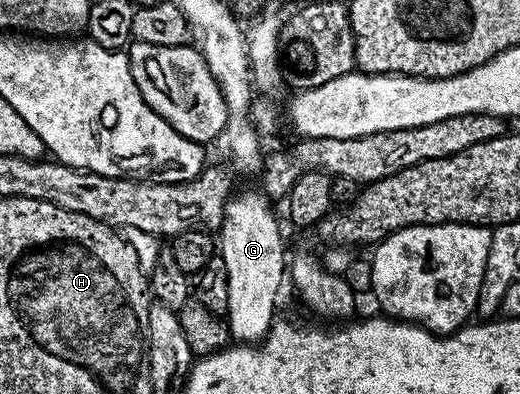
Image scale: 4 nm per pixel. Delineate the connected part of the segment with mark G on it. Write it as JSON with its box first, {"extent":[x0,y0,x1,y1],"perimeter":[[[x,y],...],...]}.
{"extent":[220,192,288,343],"perimeter":[[[261,192],[242,193],[231,196],[226,202],[226,218],[222,220],[220,230],[220,255],[228,271],[228,311],[226,317],[230,326],[230,335],[238,343],[258,343],[270,332],[276,320],[274,304],[278,301],[278,292],[288,273],[288,253],[282,246],[282,233],[278,230],[278,221],[270,210],[271,202]]]}

